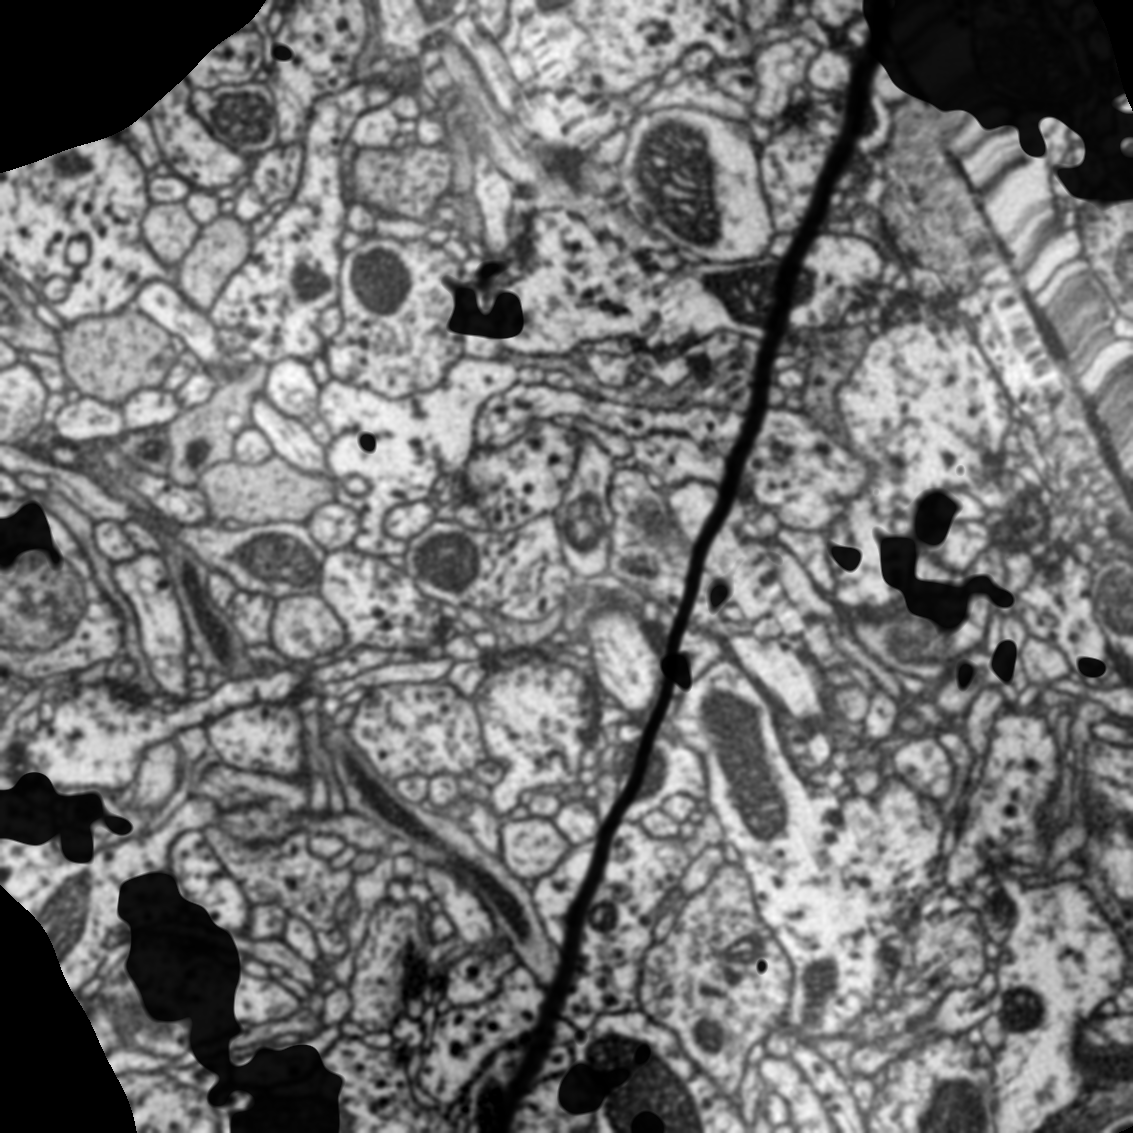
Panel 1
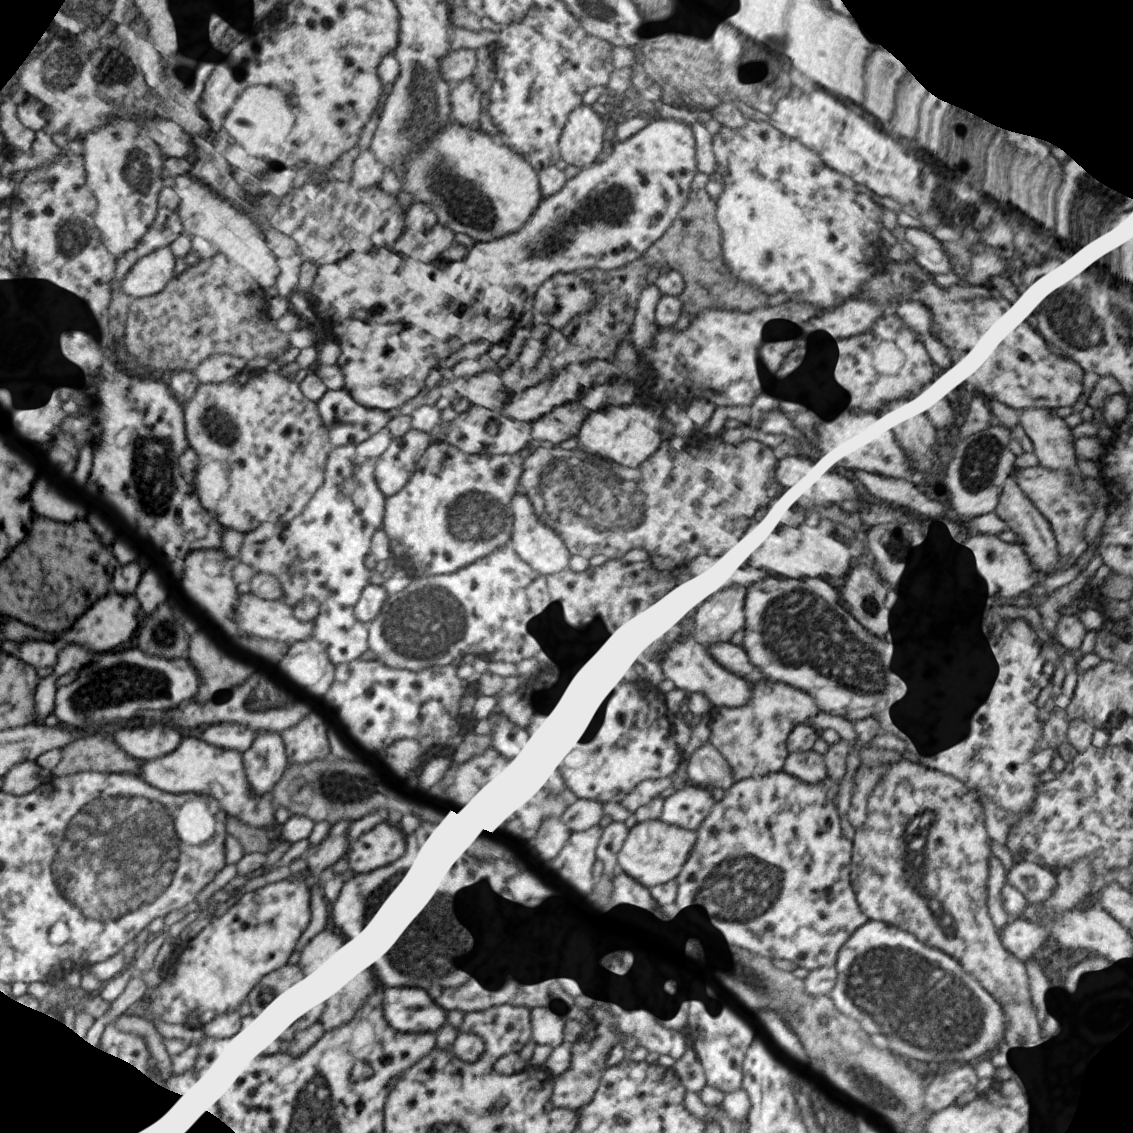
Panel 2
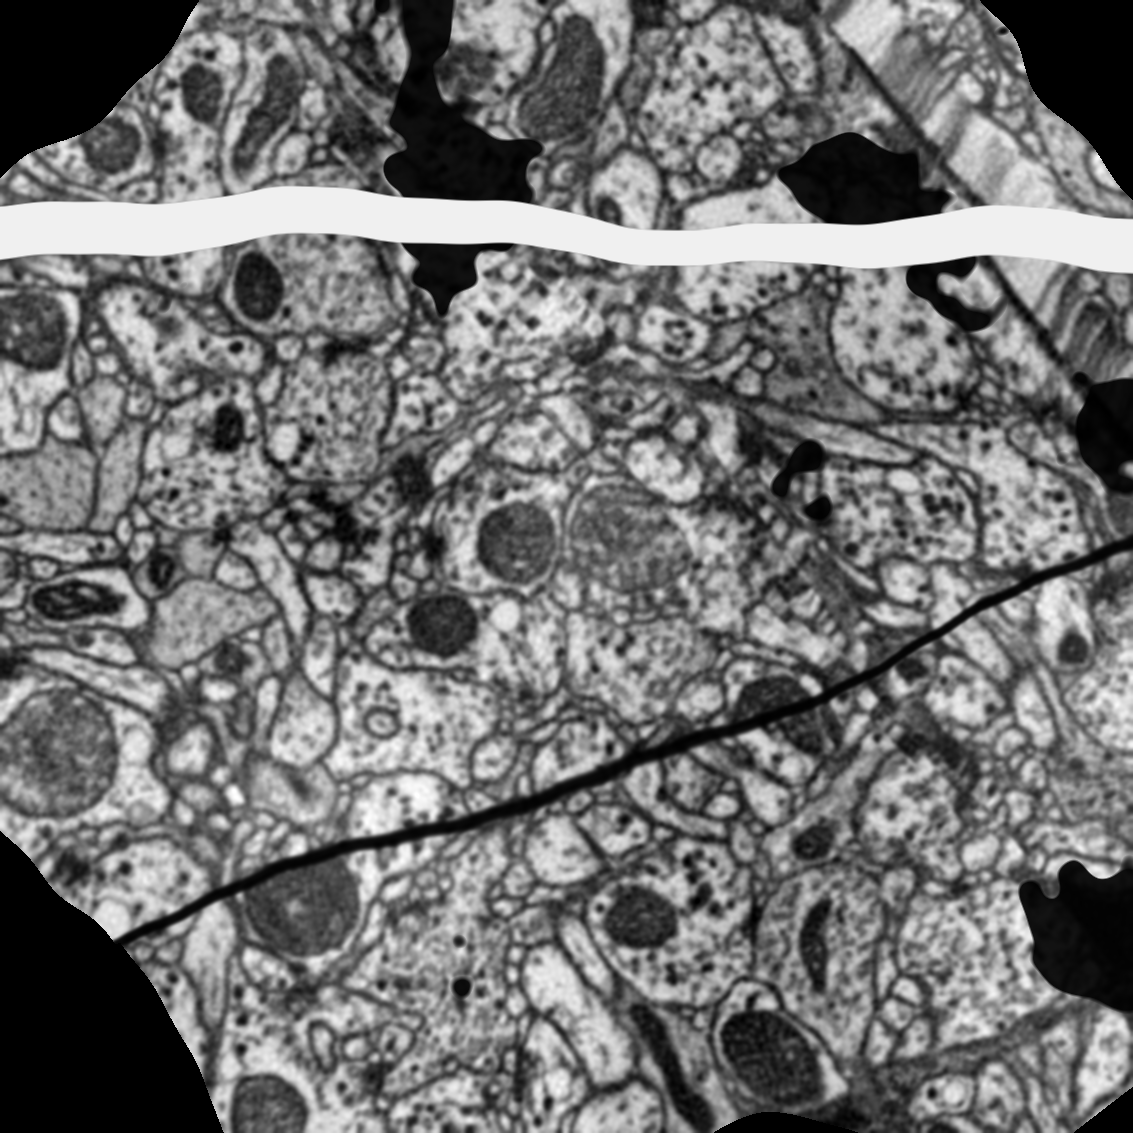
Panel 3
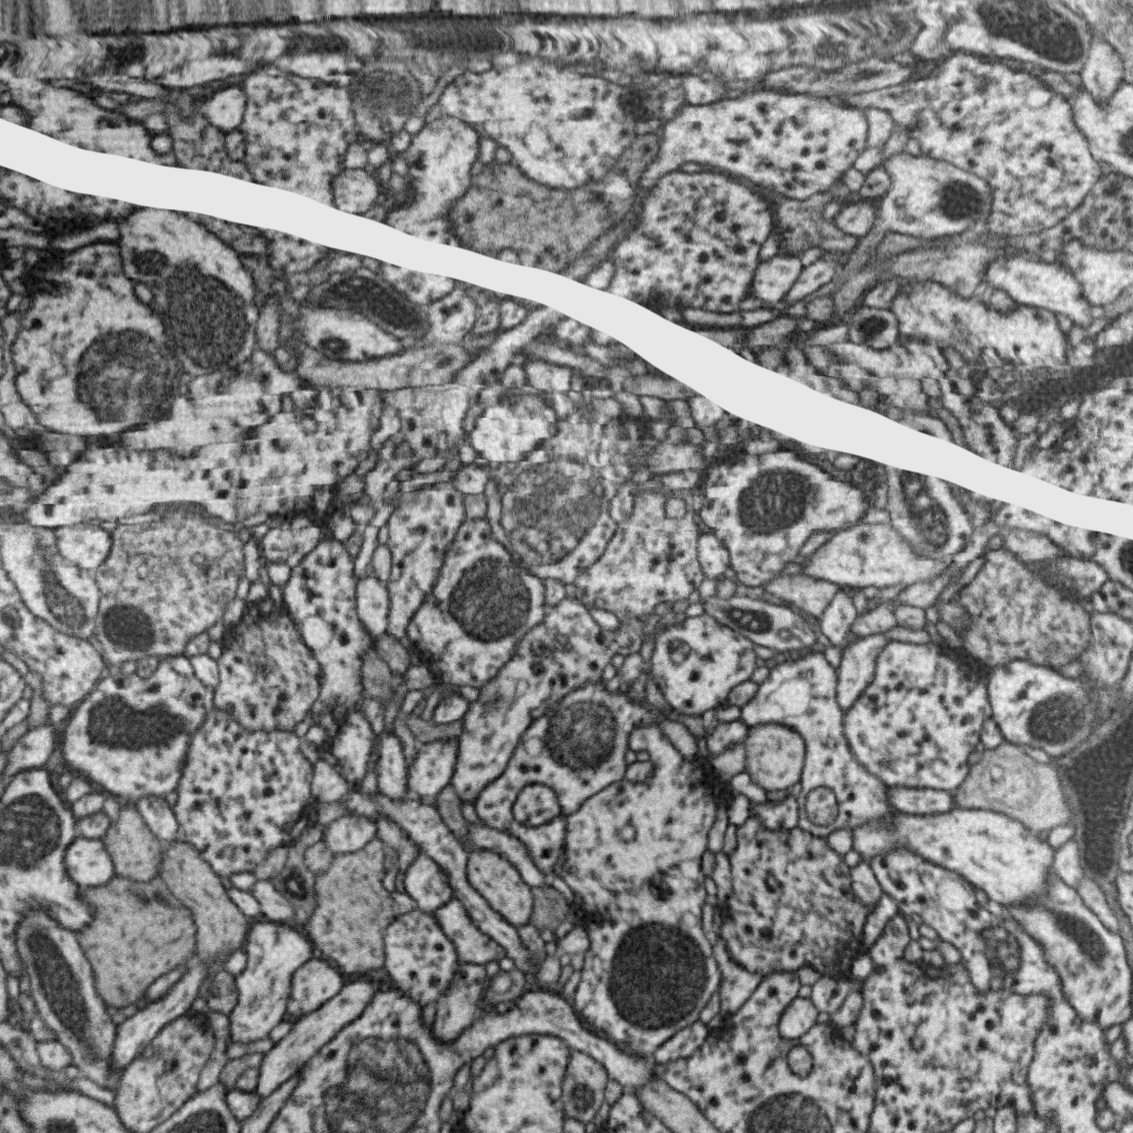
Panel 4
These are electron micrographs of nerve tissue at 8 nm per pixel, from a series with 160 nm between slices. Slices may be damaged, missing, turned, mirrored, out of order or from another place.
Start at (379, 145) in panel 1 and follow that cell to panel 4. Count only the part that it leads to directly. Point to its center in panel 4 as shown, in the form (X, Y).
(85, 545)

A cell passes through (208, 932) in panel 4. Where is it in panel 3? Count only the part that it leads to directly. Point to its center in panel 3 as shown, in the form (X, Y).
(121, 473)

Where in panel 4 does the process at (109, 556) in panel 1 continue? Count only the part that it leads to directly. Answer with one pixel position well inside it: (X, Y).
(315, 985)

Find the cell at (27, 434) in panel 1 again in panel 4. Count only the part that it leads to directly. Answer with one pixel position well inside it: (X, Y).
(154, 1087)

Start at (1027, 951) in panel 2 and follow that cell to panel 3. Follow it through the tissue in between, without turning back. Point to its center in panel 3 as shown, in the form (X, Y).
(879, 1042)

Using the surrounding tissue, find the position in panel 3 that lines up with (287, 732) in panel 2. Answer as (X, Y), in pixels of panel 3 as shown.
(243, 701)

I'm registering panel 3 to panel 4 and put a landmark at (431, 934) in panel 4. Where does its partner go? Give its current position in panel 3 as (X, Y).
(210, 704)

